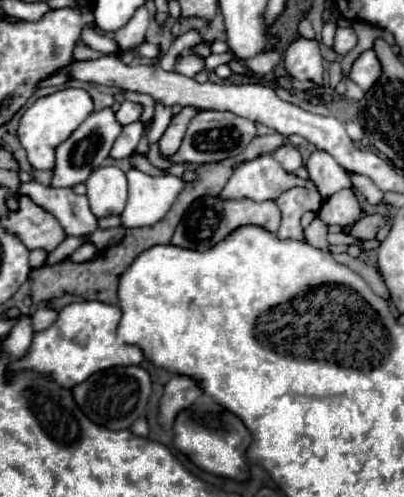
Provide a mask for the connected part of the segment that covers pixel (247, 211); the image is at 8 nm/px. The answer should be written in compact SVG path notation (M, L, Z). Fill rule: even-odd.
M205 195L205 197L199 197L197 201L193 201L193 205L185 211L183 219L179 221L179 225L173 233L171 243L177 247L205 249L205 247L211 247L213 243L219 243L221 239L225 239L225 235L229 235L229 231L233 231L233 227L239 227L245 223L261 225L267 231L277 233L277 229L281 225L281 211L279 211L277 203L255 203L251 199L223 199L219 195Z

